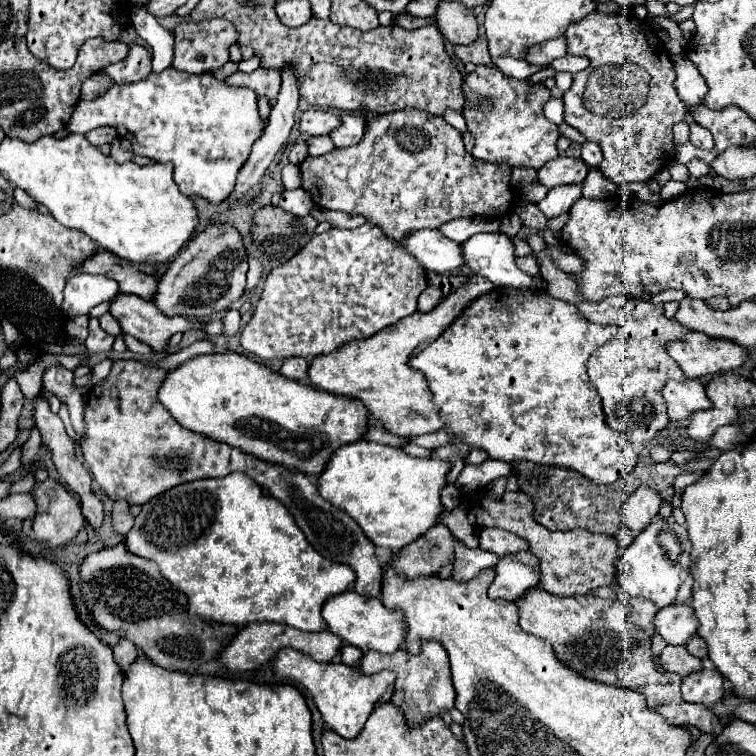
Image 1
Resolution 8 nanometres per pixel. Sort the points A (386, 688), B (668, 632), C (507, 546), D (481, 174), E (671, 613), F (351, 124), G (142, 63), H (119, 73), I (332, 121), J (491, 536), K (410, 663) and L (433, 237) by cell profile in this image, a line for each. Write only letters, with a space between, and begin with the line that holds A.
A
B E
C J
D
F
G H
I
K
L

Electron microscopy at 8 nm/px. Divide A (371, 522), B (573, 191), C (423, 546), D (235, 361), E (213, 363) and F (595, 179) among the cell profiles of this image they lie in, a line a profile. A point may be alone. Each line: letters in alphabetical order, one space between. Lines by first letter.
A
B
C
D E
F

